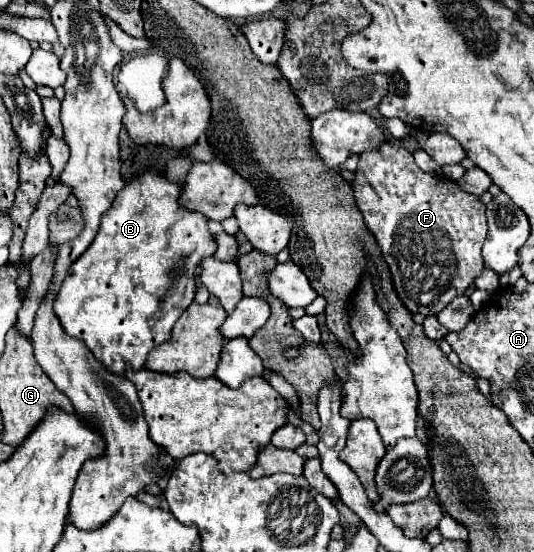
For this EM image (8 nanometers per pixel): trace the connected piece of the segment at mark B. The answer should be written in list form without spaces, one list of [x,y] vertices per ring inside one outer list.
[[[149,171],[149,173],[145,173],[145,175],[141,175],[141,177],[133,179],[133,181],[129,181],[129,183],[125,185],[125,189],[119,191],[119,195],[117,195],[113,207],[103,215],[99,233],[97,233],[97,237],[93,239],[93,243],[91,243],[91,245],[87,247],[87,251],[69,267],[69,275],[63,279],[61,291],[59,291],[57,297],[55,297],[55,309],[53,309],[53,311],[55,311],[55,315],[57,315],[59,323],[61,323],[61,327],[65,329],[65,333],[67,333],[69,337],[75,337],[75,339],[85,341],[87,347],[95,353],[95,357],[101,359],[101,361],[109,367],[109,371],[113,371],[113,373],[117,373],[117,375],[123,375],[127,365],[131,365],[133,369],[143,369],[149,351],[171,339],[171,329],[173,329],[175,321],[177,321],[177,319],[181,317],[181,313],[193,303],[193,297],[195,297],[193,273],[195,273],[195,269],[199,267],[199,261],[201,261],[205,255],[213,255],[213,251],[217,249],[217,243],[213,243],[213,233],[211,233],[209,227],[207,227],[209,221],[207,221],[205,217],[197,215],[197,213],[185,211],[185,209],[177,203],[179,191],[181,191],[181,187],[179,187],[177,183],[167,181],[163,175],[159,175],[159,173],[155,173],[155,171]]]

